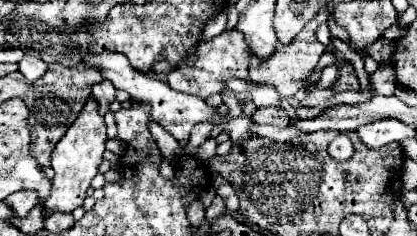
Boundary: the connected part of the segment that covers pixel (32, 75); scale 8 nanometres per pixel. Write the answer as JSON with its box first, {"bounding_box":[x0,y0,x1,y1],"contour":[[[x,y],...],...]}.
{"bounding_box":[19,55,47,81],"contour":[[[25,55],[19,63],[19,71],[29,79],[29,81],[35,81],[39,77],[45,75],[47,71],[47,63],[35,55]]]}

